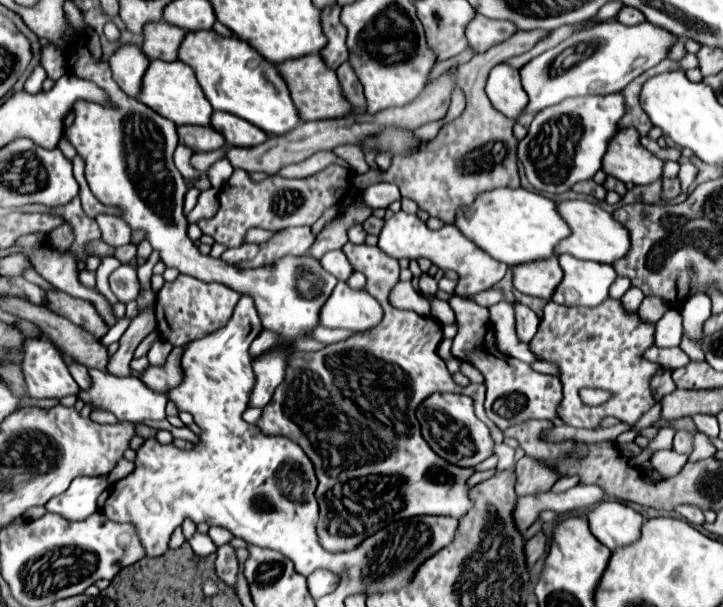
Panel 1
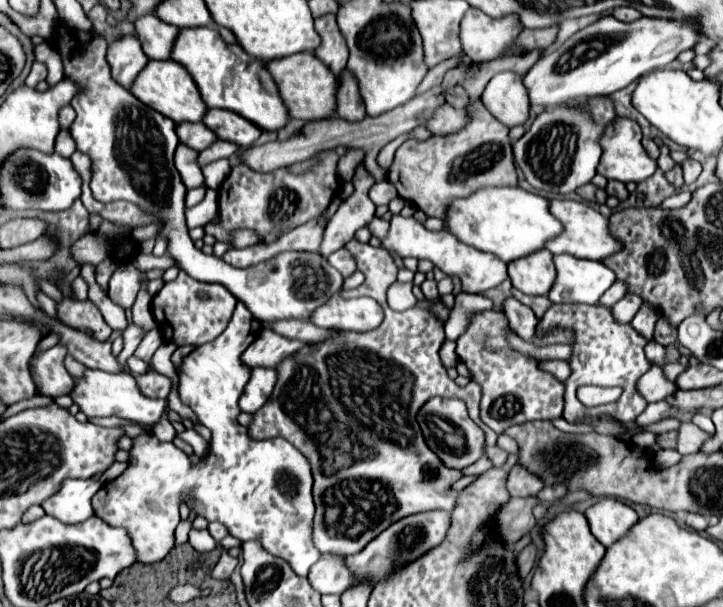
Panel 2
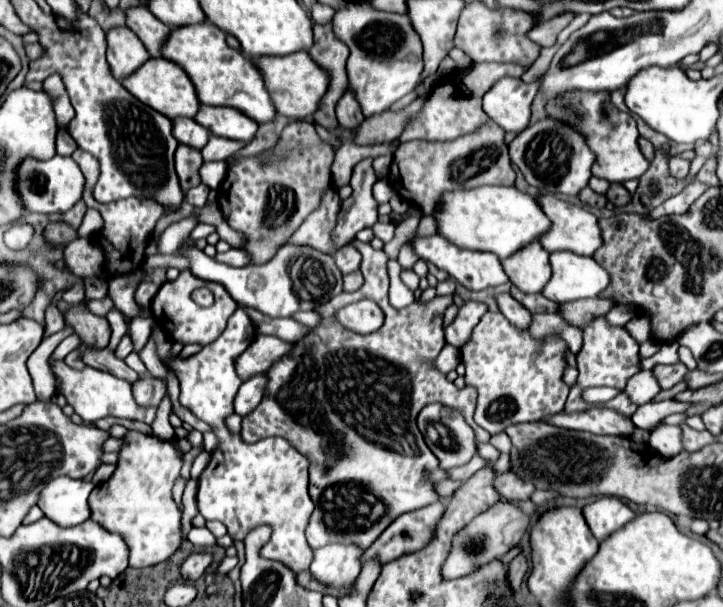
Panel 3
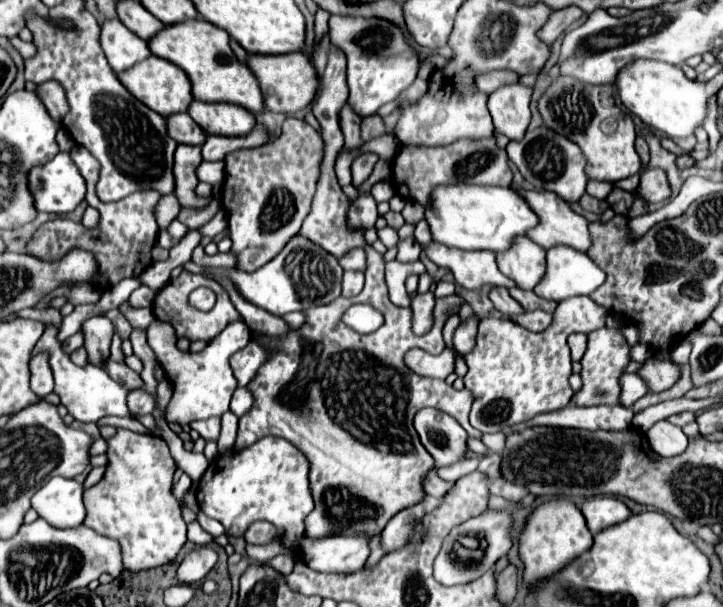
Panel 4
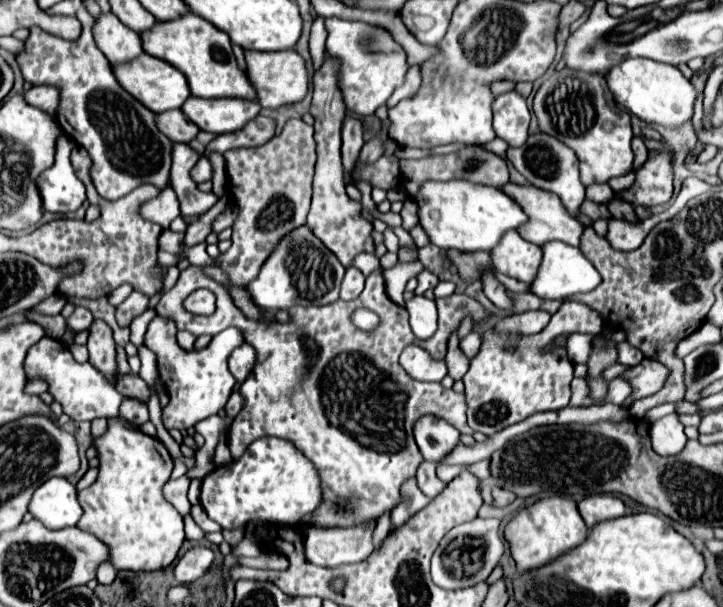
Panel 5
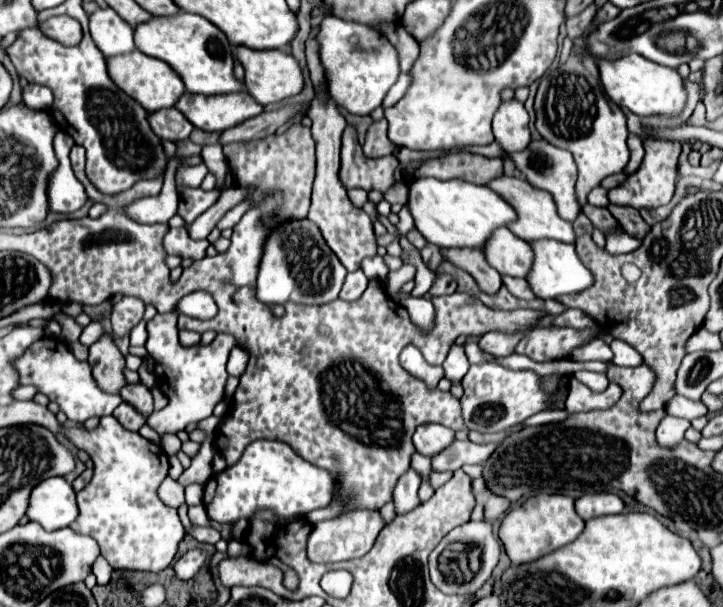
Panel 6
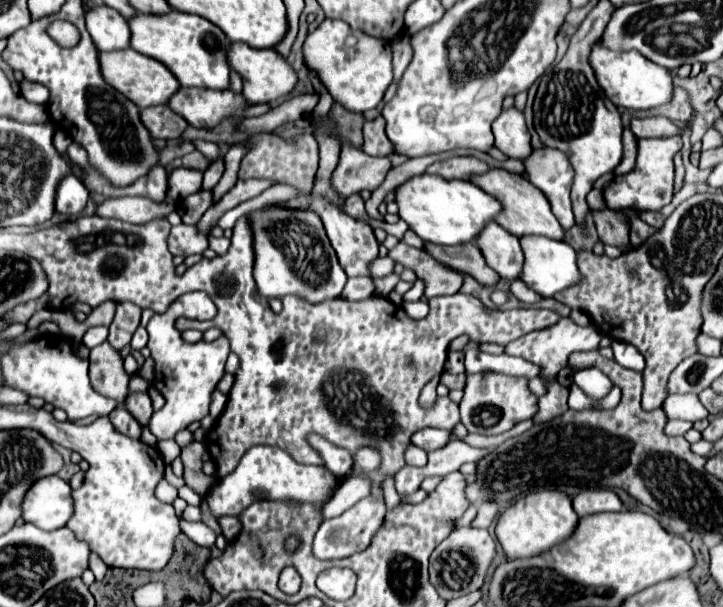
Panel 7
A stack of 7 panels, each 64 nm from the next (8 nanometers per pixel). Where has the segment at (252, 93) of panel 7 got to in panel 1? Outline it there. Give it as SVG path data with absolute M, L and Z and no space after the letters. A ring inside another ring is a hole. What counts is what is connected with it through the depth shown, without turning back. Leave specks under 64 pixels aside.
M320 54L302 56L300 60L286 60L284 64L278 64L280 74L284 80L288 80L288 88L292 92L292 100L296 100L296 106L300 108L302 120L324 120L324 118L342 118L352 114L352 104L342 94L338 76L334 70L330 70Z

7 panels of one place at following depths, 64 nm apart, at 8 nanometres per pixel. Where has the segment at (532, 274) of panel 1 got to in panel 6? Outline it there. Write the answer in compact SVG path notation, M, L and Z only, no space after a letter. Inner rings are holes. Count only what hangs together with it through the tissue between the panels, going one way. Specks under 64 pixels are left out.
M500 228L500 232L492 236L492 244L484 248L484 254L492 268L496 268L500 274L514 278L526 278L534 264L532 246L512 234L508 228Z

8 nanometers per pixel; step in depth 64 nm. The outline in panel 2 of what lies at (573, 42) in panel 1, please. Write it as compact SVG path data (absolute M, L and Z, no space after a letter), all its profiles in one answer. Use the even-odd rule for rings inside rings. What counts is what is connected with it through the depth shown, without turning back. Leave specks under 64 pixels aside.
M614 16L600 18L588 28L570 36L558 50L542 56L526 74L524 86L530 94L532 106L560 106L576 98L610 96L616 90L626 88L654 68L662 68L672 62L682 50L692 48L698 42L698 30L692 20L652 20L642 16L636 22L620 22Z

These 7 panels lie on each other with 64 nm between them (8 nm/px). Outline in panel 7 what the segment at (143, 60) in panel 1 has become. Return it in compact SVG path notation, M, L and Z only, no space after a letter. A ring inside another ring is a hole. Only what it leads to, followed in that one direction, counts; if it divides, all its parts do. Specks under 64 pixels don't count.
M96 6L86 12L86 28L100 52L130 48L130 26L110 6Z

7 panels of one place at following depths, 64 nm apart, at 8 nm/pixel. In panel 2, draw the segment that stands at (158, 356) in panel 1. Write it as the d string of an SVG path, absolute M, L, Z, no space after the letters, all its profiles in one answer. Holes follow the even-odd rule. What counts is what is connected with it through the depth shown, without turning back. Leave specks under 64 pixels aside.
M173 342L162 344L162 346L154 352L154 356L152 356L152 360L150 360L151 368L156 368L158 372L168 374L168 376L176 376L176 374L174 374L174 366L172 366L172 362L170 362L170 356L172 356L174 350L176 350L176 344Z

